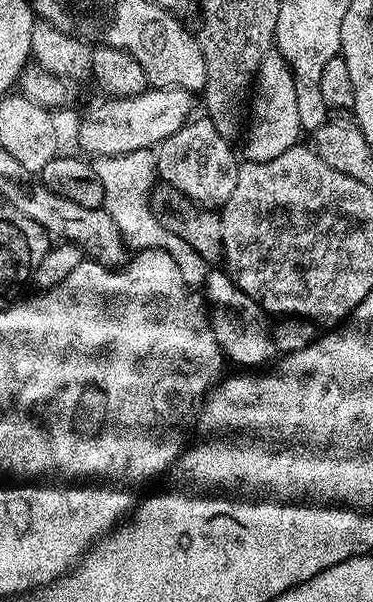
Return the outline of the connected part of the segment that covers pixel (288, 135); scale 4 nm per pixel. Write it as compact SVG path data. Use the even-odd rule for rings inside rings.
M273 47L261 61L254 82L254 92L250 97L250 120L246 125L248 142L242 149L244 161L266 163L270 159L278 159L282 151L290 151L301 140L302 130L298 119L298 99L294 95L294 75L281 55L280 50Z

